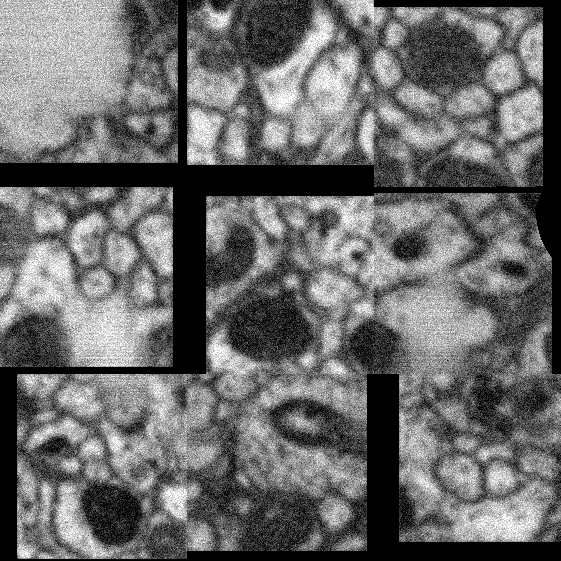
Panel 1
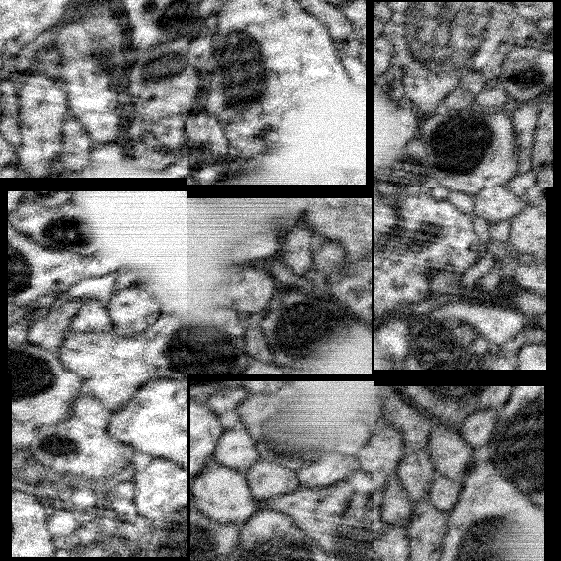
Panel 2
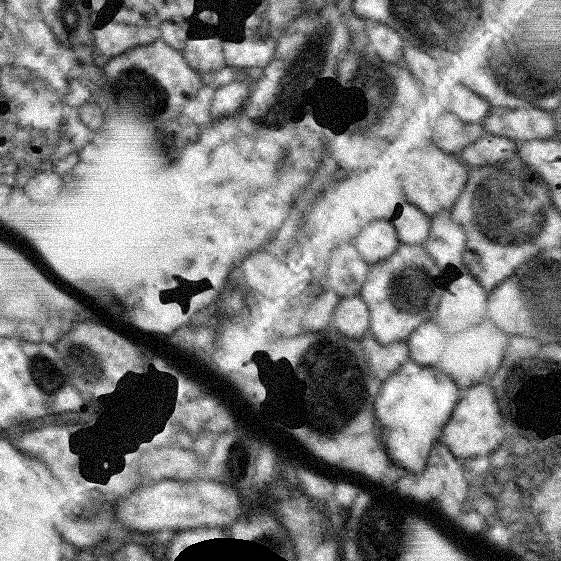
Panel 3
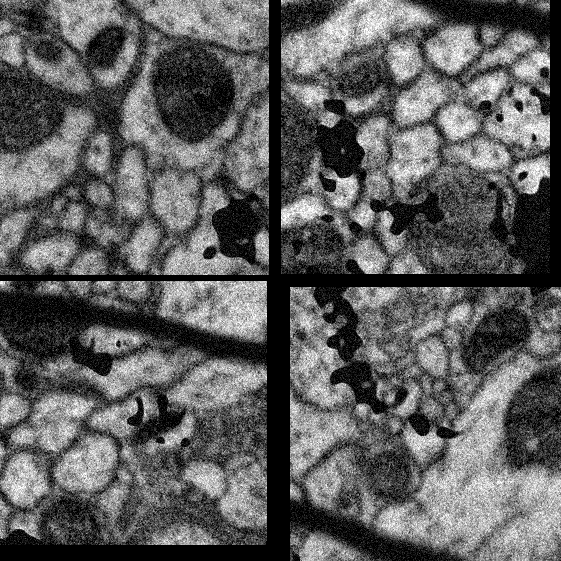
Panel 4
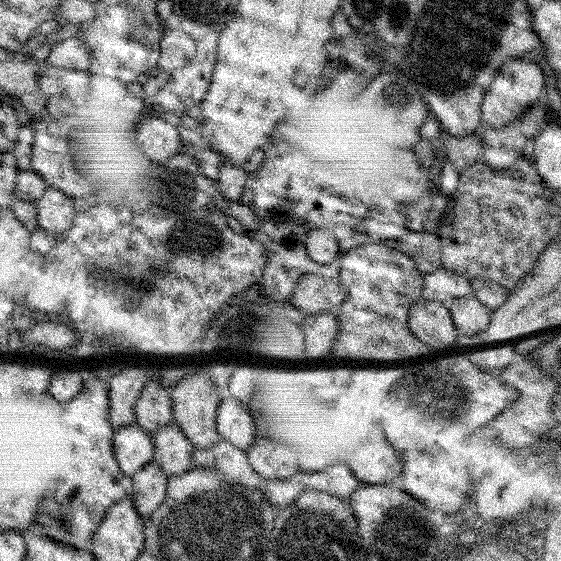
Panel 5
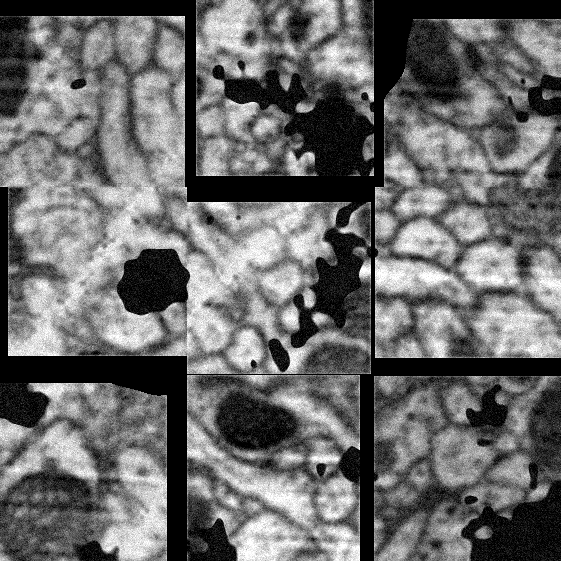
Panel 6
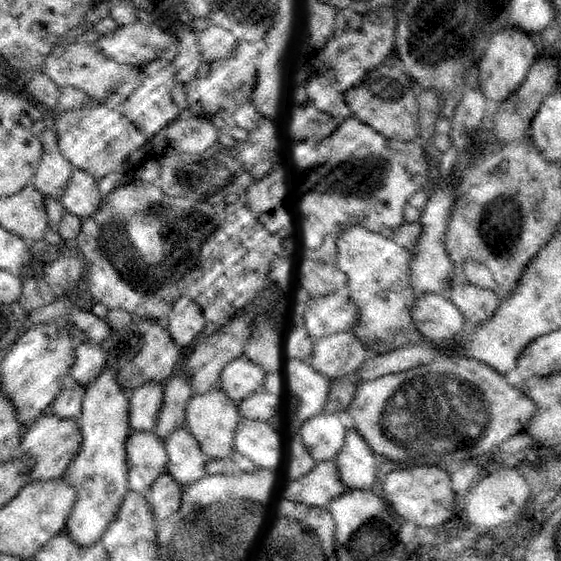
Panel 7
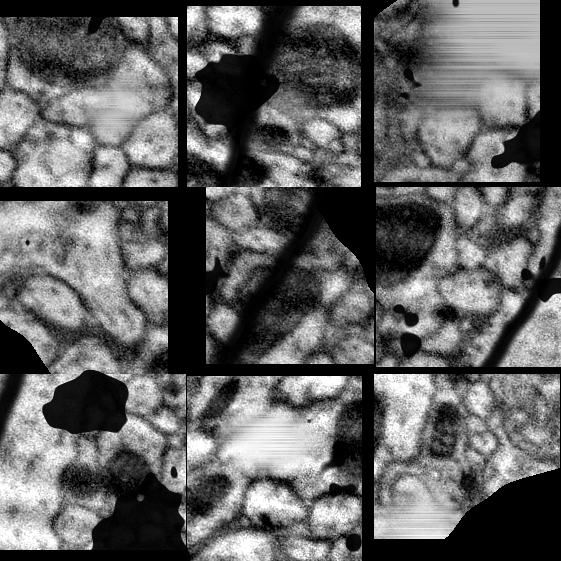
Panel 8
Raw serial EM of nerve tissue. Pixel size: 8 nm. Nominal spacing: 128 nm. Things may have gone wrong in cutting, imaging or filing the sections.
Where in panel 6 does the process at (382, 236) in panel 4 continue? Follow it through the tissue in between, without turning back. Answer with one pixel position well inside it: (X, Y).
(428, 200)

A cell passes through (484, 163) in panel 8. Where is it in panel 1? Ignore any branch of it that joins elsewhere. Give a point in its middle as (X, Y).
(396, 244)

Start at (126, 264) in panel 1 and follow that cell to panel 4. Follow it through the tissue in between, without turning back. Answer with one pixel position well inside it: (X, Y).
(375, 191)

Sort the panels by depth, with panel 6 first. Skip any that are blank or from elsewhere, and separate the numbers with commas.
6, 7, 5, 1, 2, 3, 8, 4

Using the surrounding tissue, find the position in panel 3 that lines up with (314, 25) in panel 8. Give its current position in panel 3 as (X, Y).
(131, 279)

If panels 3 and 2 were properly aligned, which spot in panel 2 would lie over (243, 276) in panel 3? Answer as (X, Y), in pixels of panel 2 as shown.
(294, 257)

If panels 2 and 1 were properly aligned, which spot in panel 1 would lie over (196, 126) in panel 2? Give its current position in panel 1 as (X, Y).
(159, 104)

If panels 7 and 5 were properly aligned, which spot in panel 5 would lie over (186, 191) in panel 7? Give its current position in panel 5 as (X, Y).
(162, 203)

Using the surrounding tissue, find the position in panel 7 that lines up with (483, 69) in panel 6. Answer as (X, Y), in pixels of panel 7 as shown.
(462, 61)

